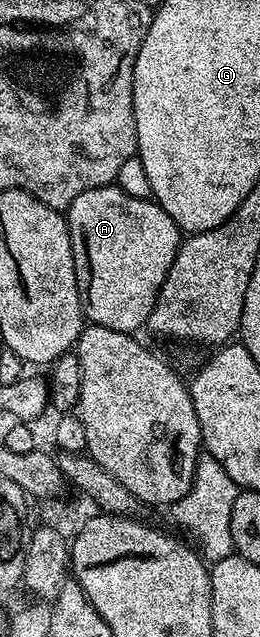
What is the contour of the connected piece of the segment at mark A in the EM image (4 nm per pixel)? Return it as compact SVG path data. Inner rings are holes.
M115 186L78 194L78 198L74 198L74 202L66 209L66 219L85 321L129 334L135 333L135 328L143 329L154 310L158 290L162 282L166 282L166 274L174 262L176 251L180 249L182 229L159 204L152 200L130 198L130 194Z

